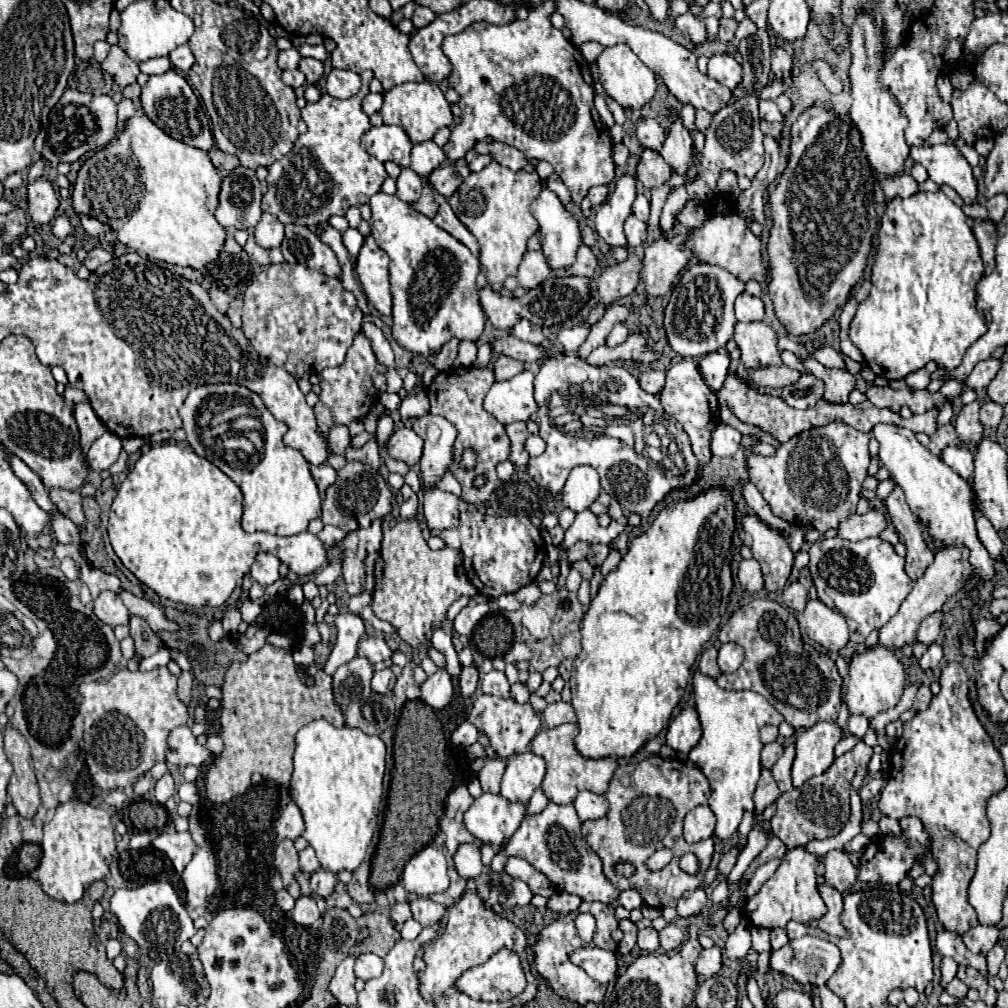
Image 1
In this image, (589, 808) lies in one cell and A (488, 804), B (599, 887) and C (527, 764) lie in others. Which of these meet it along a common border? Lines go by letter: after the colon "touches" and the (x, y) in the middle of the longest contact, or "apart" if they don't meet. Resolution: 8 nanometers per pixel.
A: apart
B: touches (576, 812)
C: apart

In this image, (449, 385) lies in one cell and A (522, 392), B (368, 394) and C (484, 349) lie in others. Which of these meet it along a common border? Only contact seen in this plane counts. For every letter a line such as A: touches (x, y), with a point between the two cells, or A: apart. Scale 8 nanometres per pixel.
A: touches (487, 410)
B: apart
C: touches (479, 368)

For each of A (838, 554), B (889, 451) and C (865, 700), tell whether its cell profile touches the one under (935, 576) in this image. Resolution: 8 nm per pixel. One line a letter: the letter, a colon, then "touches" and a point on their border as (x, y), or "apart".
A: touches (899, 605)
B: touches (968, 556)
C: touches (886, 646)

